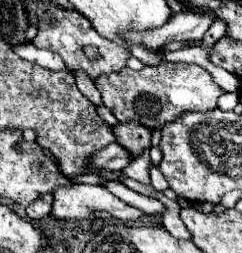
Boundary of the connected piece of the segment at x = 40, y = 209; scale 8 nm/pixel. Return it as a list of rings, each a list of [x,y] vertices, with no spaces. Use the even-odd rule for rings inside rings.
[[[44,194],[26,208],[26,214],[28,214],[30,220],[40,220],[40,218],[48,216],[50,206],[52,206],[52,194]]]

